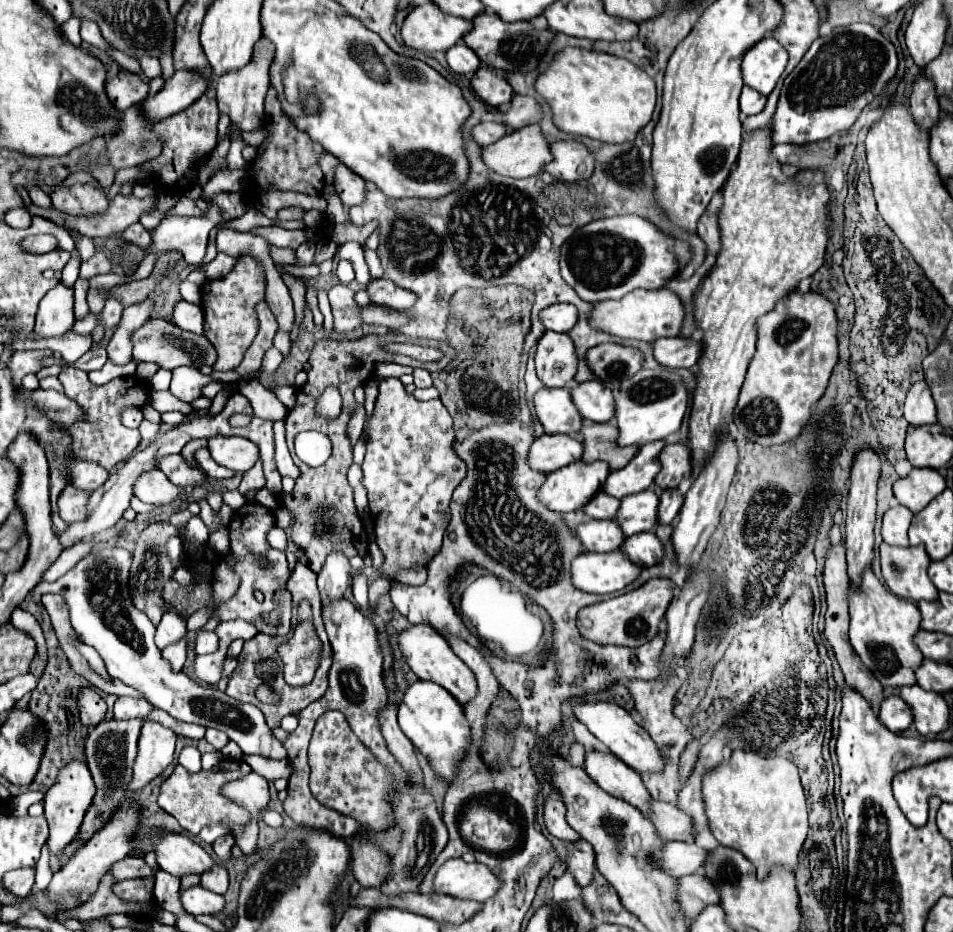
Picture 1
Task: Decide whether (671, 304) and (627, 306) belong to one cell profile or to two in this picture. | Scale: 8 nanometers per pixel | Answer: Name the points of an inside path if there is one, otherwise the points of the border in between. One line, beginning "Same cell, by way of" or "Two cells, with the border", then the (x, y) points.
Same cell, by way of (649, 306)

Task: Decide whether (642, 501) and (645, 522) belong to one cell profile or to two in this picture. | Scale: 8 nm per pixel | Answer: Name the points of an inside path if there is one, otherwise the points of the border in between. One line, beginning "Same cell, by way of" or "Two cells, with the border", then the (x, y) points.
Same cell, by way of (650, 503), (649, 523)

